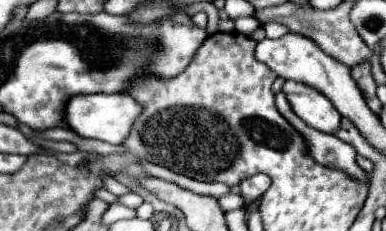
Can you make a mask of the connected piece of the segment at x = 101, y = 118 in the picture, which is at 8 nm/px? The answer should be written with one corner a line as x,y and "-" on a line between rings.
124,93
76,95
74,99
68,101
68,107
64,109
64,123
68,123
68,127
72,131
76,131
80,137
100,139
100,141
106,141
106,143
120,145
128,137
134,119
142,113
140,109
142,107
132,97
128,97

